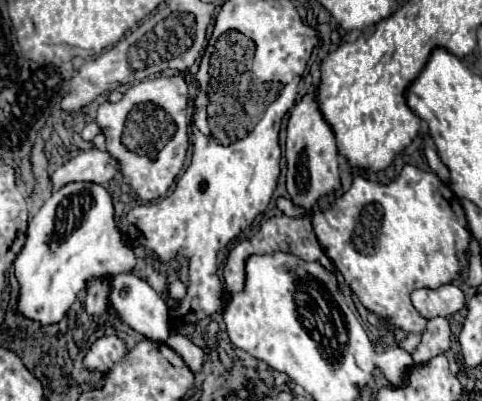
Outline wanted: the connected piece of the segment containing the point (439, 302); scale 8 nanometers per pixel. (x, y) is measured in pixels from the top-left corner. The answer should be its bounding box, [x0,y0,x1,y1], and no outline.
[411,285,465,319]

